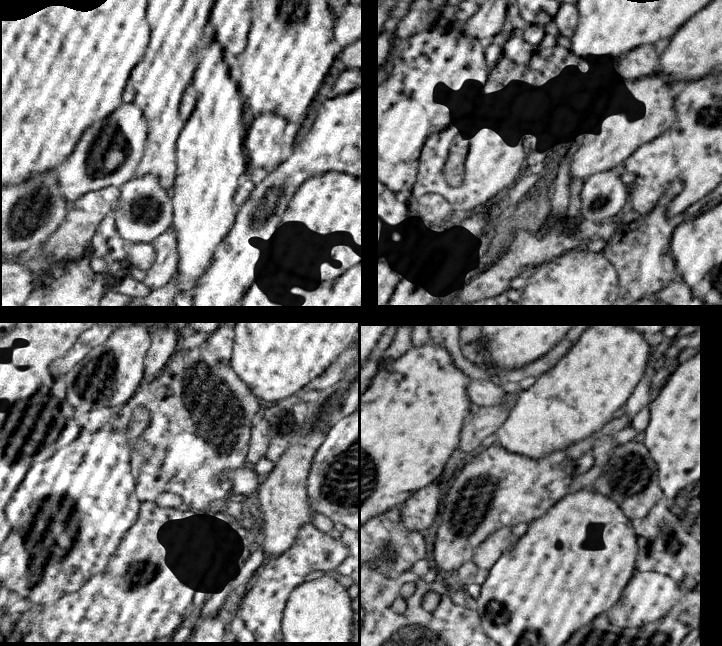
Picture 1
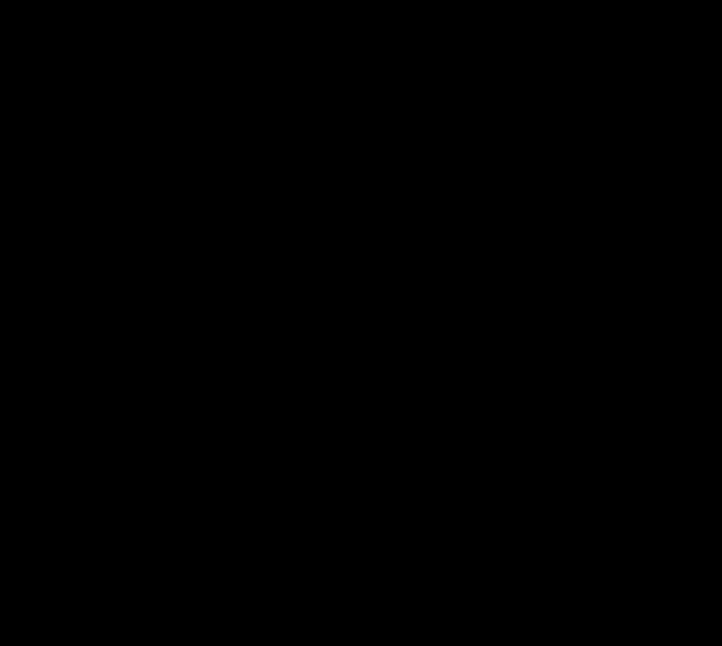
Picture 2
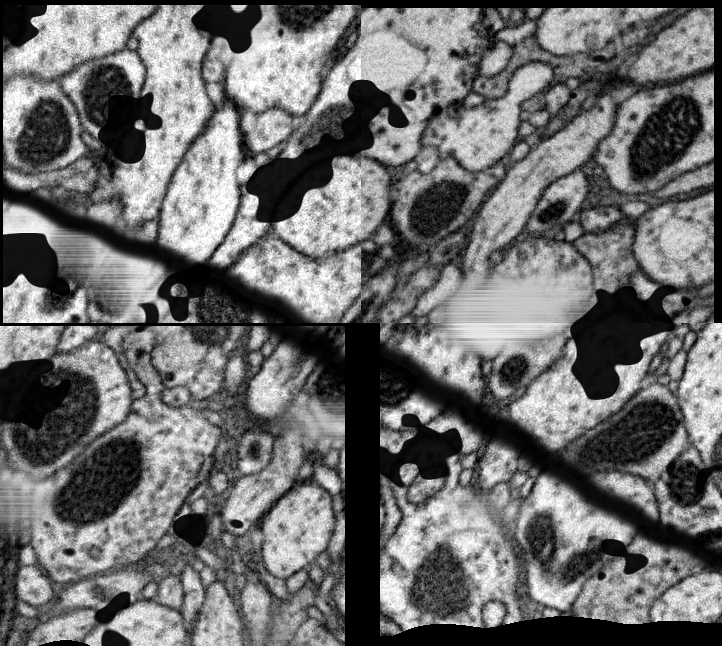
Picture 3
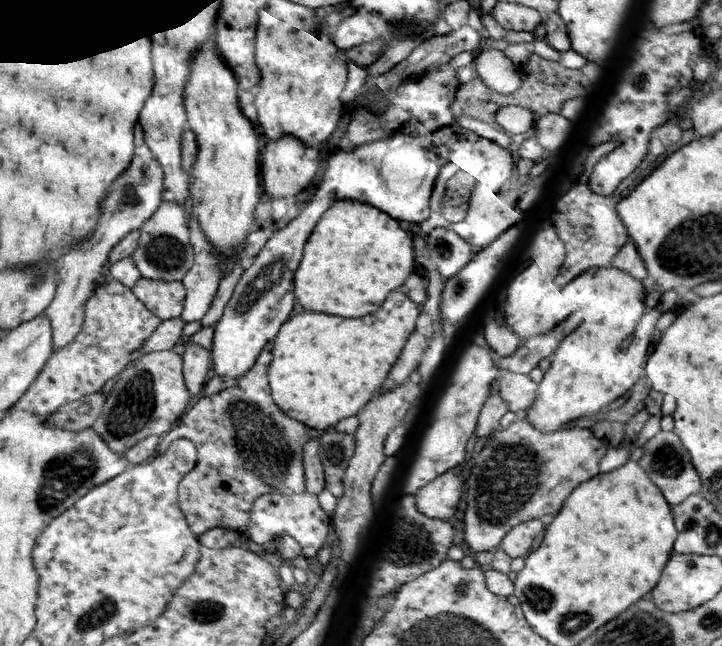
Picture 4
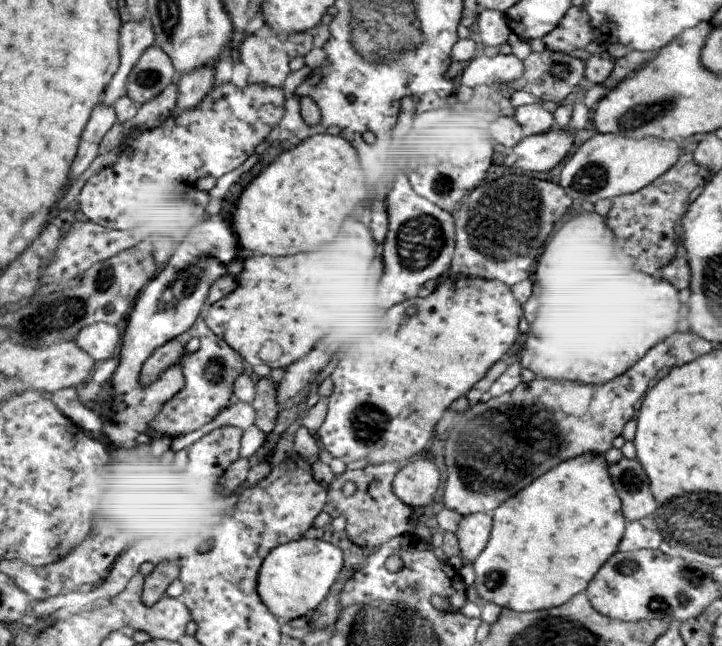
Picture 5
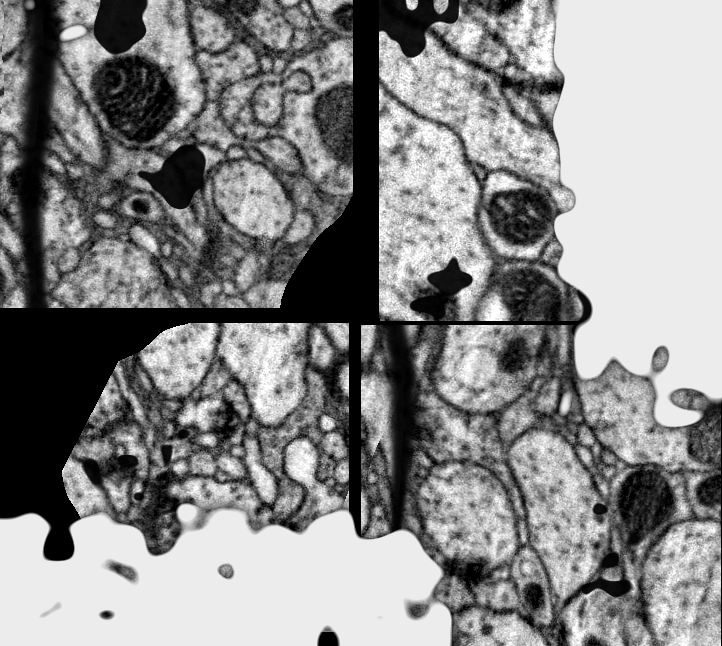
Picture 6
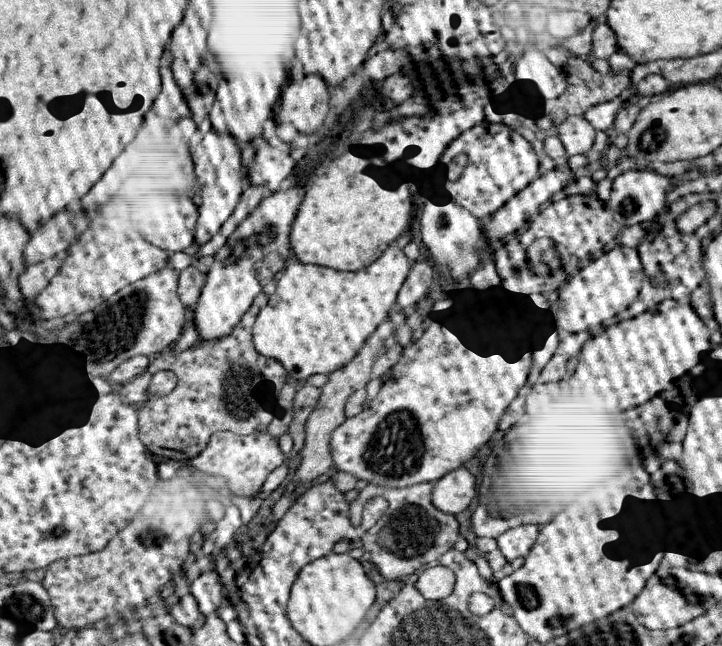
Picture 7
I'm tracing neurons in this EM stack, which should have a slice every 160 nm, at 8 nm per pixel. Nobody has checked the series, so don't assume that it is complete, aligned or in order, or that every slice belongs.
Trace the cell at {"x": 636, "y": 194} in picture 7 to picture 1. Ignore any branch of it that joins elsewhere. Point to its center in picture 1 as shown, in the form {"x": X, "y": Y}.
{"x": 603, "y": 195}

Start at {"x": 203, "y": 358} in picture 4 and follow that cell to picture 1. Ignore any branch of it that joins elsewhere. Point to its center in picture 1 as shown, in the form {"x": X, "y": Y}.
{"x": 164, "y": 340}

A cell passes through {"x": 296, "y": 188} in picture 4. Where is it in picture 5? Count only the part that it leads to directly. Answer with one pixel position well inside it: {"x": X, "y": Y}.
{"x": 269, "y": 65}

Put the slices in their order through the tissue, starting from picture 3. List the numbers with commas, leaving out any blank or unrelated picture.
3, 6, 1, 4, 7, 5

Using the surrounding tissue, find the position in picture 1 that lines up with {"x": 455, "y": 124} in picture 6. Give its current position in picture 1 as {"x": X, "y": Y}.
{"x": 154, "y": 51}

